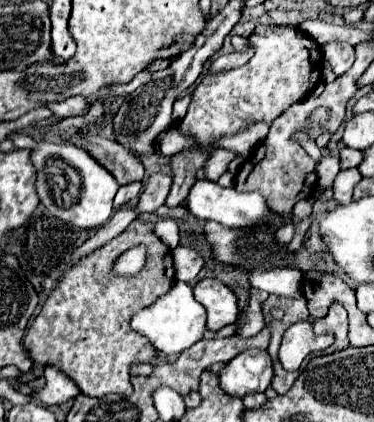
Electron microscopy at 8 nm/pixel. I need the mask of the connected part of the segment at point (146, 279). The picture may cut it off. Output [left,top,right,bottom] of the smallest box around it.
[25,219,175,397]

